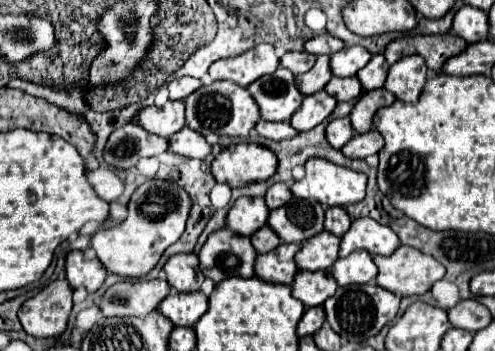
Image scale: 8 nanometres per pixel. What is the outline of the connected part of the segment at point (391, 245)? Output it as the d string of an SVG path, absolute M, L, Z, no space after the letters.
M361 218L361 220L353 220L351 228L341 236L339 256L341 258L349 256L349 252L359 248L367 250L369 254L389 256L397 246L399 246L399 238L389 226L383 226L371 218Z

